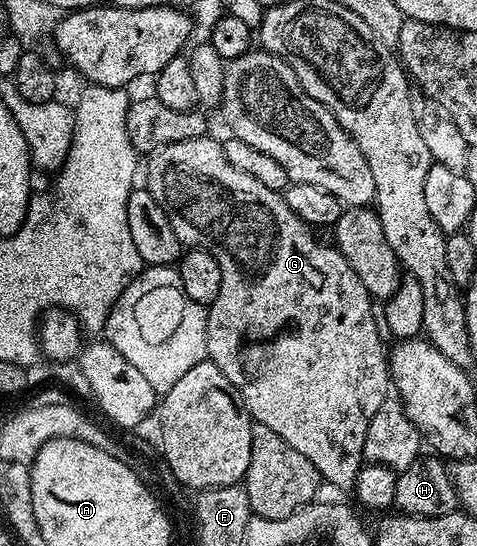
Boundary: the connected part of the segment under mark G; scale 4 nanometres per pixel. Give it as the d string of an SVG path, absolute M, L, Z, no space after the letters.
M204 135L194 140L175 142L152 153L150 160L153 161L149 164L147 181L152 196L160 197L163 201L165 212L169 215L171 226L182 246L207 250L219 262L219 270L223 270L223 286L219 290L219 298L215 298L215 302L207 308L208 359L212 360L215 366L219 366L223 374L227 374L227 382L235 386L235 390L243 398L245 409L256 423L275 430L275 434L279 434L279 438L283 438L287 446L299 450L299 454L303 454L303 458L307 458L307 462L315 466L326 485L334 484L337 488L352 489L359 470L363 467L363 446L367 442L367 426L371 426L371 418L375 418L379 406L383 406L383 402L391 396L387 348L381 345L382 329L379 324L377 329L377 324L373 321L374 301L364 288L359 275L355 270L351 270L347 258L343 258L343 254L332 243L324 244L323 241L316 240L313 237L314 229L305 224L299 218L299 214L291 210L291 206L287 206L282 193L267 190L263 182L255 182L255 178L243 174L243 170L231 166L231 162L227 162L222 141L209 139L208 135Z

